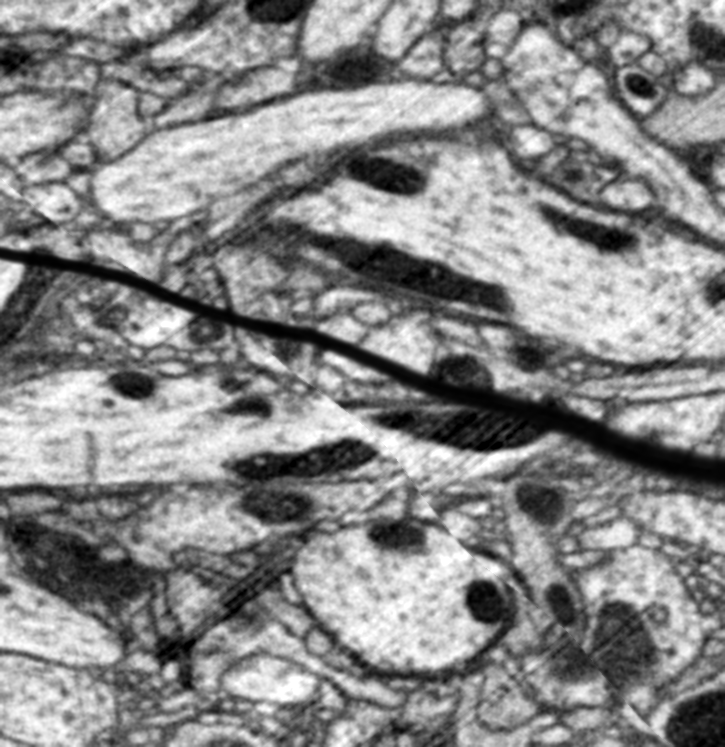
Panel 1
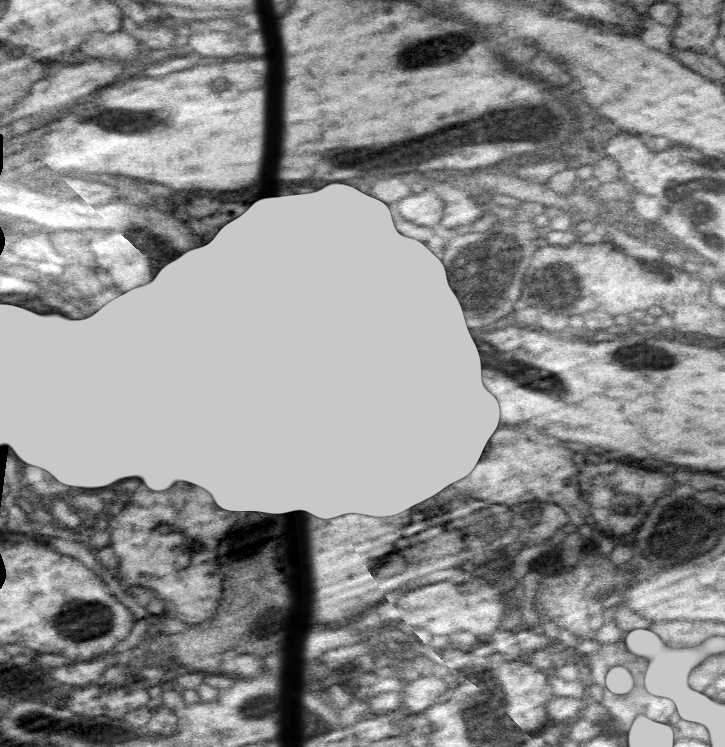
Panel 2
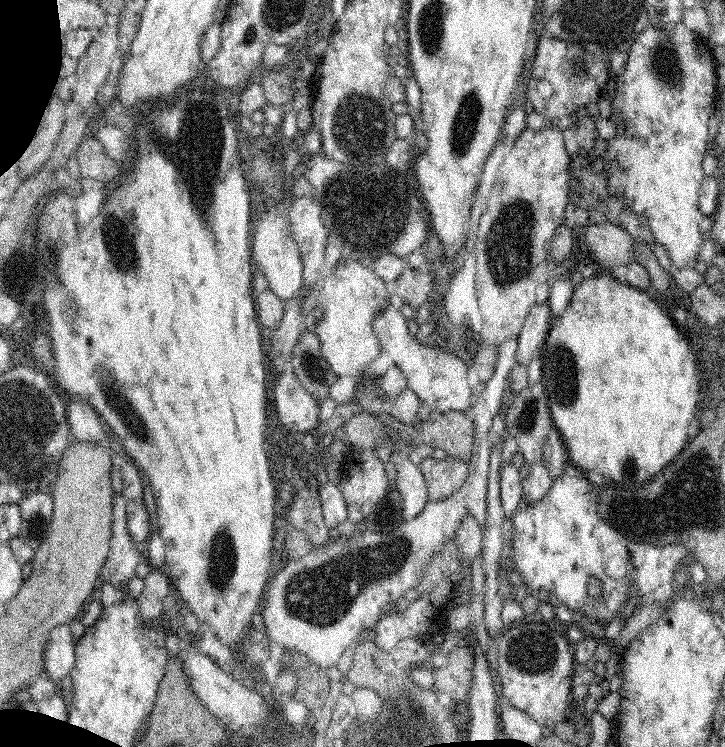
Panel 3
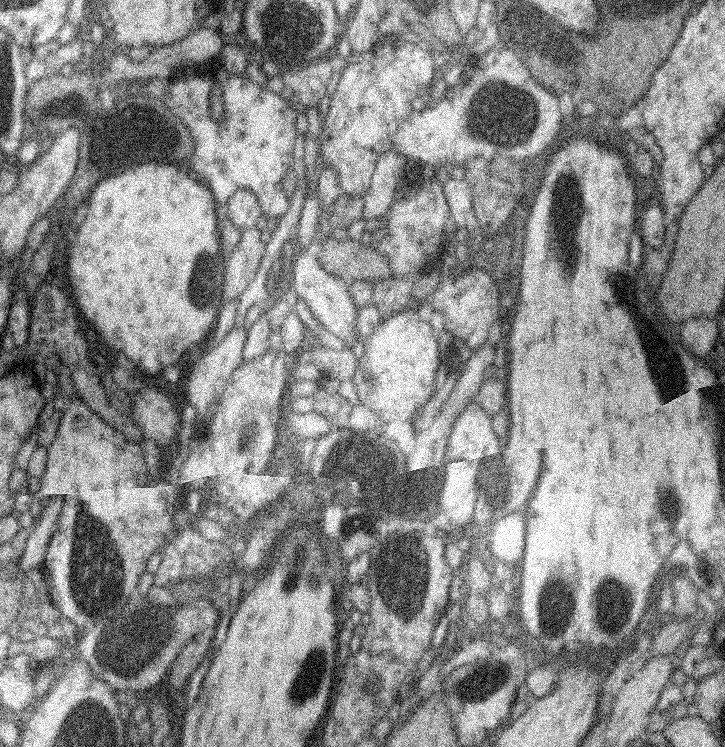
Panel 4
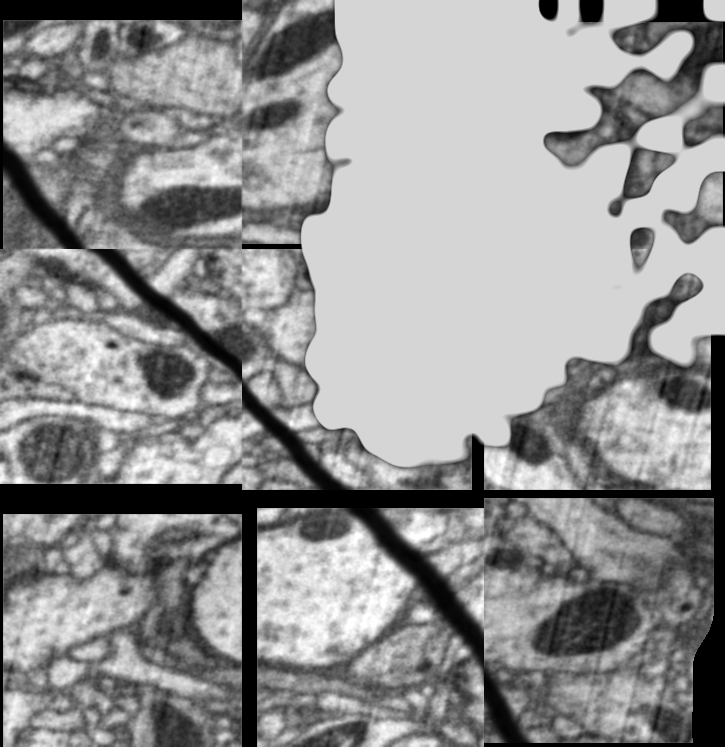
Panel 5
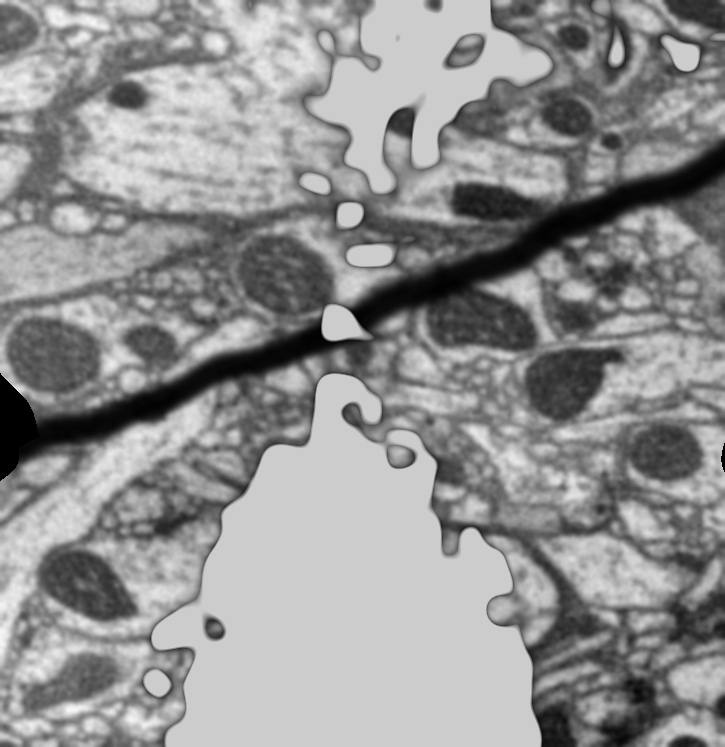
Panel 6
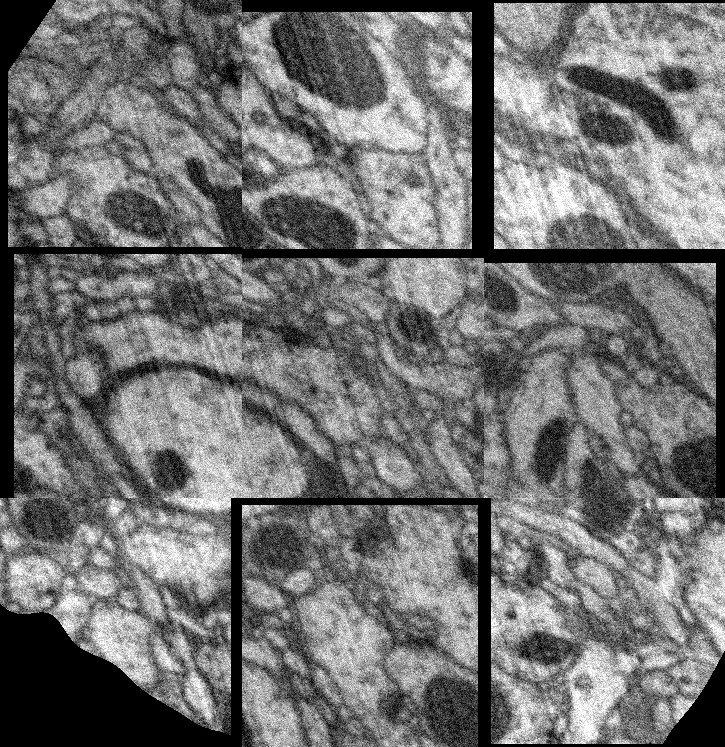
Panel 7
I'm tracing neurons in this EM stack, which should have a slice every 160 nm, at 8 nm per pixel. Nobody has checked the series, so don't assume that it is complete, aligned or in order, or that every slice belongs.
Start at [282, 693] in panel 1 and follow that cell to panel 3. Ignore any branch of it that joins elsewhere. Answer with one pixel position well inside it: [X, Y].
[662, 102]

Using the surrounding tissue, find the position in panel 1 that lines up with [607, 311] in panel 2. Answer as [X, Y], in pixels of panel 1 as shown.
[146, 345]

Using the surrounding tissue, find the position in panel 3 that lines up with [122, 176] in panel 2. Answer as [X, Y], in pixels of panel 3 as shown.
[271, 612]

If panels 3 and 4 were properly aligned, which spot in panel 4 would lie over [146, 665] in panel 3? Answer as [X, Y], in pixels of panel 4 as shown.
[672, 76]

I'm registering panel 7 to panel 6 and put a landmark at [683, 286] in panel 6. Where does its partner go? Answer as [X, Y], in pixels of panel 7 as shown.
[190, 68]

